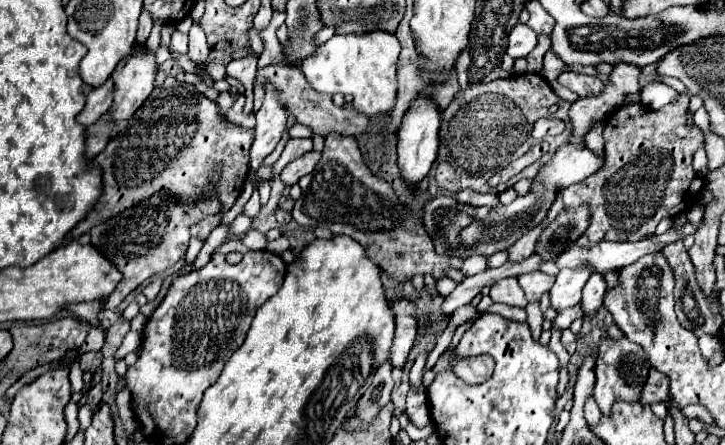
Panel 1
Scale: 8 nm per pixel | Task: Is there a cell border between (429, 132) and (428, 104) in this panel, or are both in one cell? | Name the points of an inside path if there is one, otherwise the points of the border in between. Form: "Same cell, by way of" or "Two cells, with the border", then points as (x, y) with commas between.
Same cell, by way of (429, 118)

